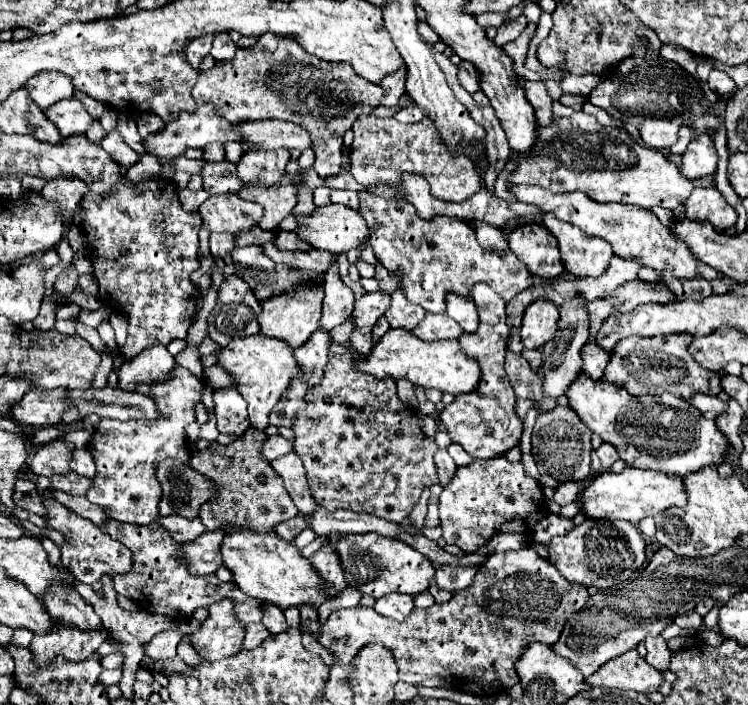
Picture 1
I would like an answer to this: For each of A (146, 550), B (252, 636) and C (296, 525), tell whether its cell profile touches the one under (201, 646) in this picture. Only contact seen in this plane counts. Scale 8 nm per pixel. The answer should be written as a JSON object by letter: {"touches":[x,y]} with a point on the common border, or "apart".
{"A":{"touches":[234,608]},"B":{"touches":[244,636]},"C":"apart"}

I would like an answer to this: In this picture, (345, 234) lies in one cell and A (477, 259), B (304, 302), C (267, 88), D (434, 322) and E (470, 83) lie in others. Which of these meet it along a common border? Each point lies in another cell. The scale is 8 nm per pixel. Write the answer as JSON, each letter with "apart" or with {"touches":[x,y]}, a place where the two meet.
{"A":{"touches":[364,216]},"B":"apart","C":"apart","D":"apart","E":"apart"}

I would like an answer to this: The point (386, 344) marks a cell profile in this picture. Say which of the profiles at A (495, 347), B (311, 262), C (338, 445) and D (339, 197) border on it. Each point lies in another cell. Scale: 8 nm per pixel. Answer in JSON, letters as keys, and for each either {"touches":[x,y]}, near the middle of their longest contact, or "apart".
{"A":{"touches":[475,362]},"B":"apart","C":{"touches":[368,374]},"D":"apart"}

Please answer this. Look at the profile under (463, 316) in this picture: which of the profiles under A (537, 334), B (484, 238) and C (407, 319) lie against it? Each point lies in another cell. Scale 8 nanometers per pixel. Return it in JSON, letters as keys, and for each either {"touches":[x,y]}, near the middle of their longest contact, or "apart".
{"A":"apart","B":"apart","C":"apart"}

